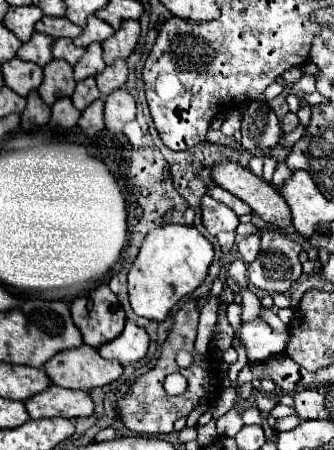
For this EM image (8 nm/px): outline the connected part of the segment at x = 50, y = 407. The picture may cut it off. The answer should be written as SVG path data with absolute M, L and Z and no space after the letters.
M50 385L46 391L30 397L26 401L26 409L32 419L42 417L88 417L94 411L92 399L86 391L64 389L58 385Z

